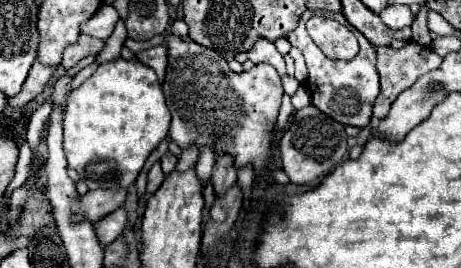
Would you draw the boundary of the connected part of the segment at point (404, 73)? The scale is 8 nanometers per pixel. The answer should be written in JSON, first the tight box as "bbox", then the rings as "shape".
{"bbox":[373,41,441,119],"shape":[[[415,41],[403,49],[377,49],[381,93],[373,103],[373,115],[383,119],[397,95],[411,87],[421,75],[435,71],[441,61],[437,53]]]}

